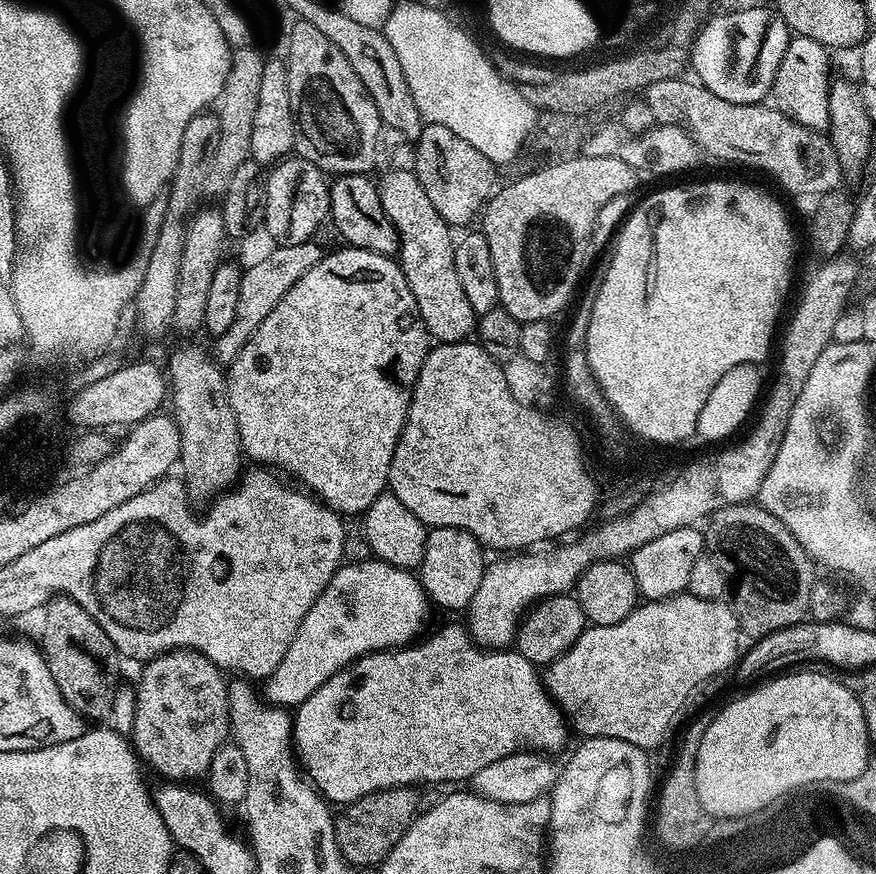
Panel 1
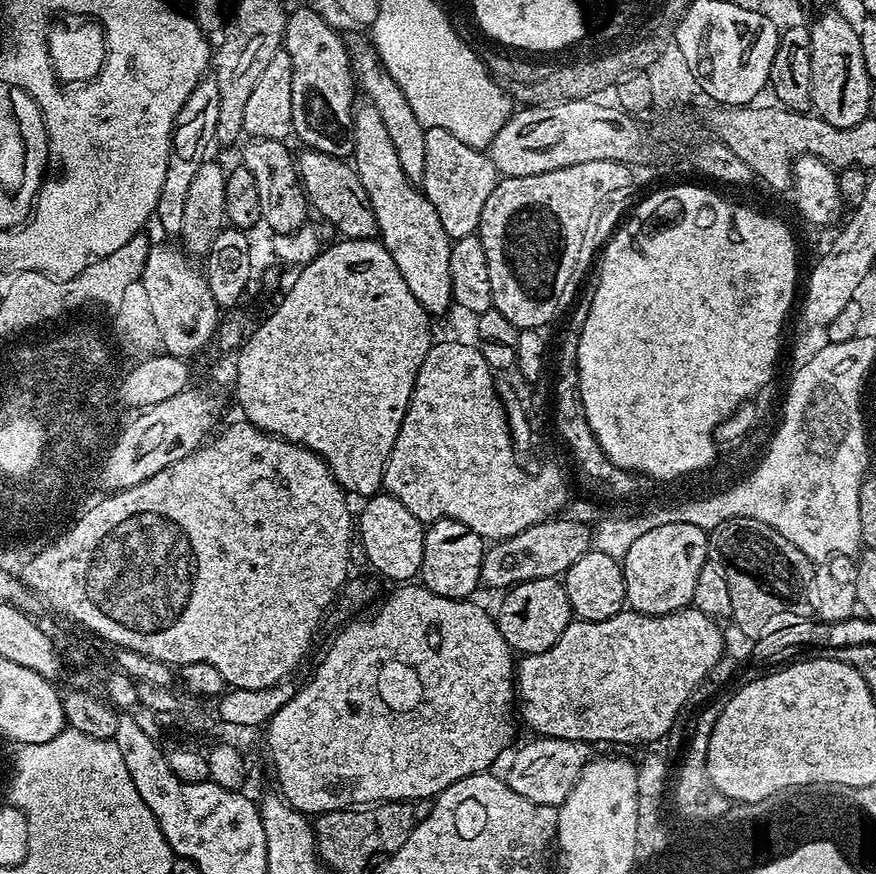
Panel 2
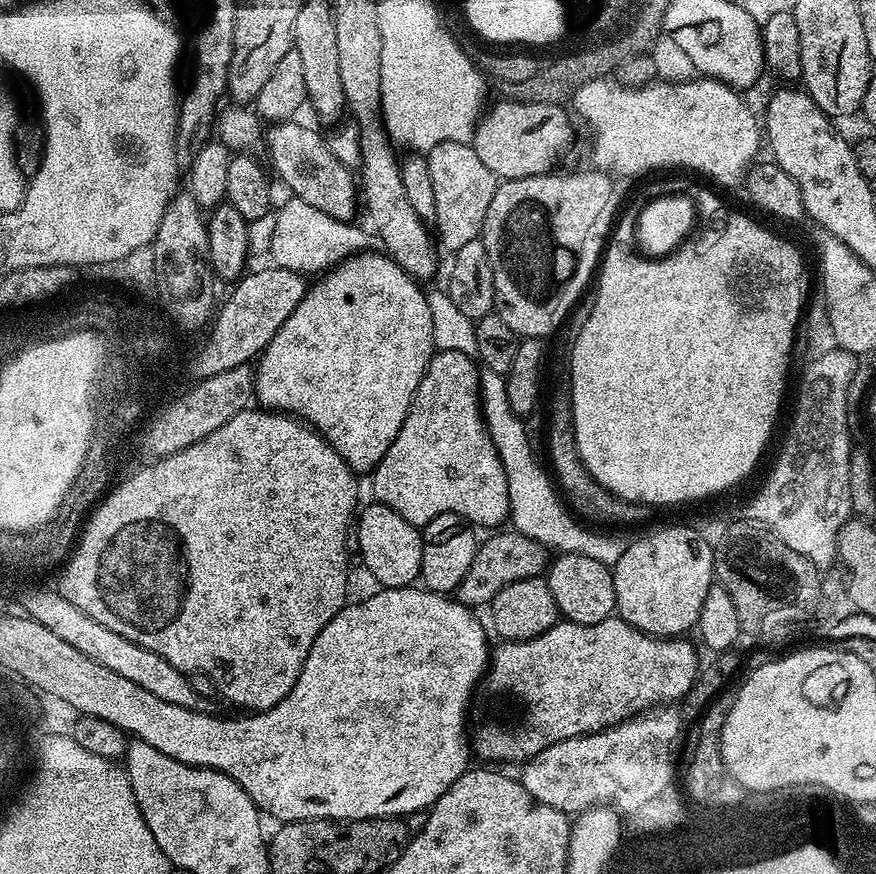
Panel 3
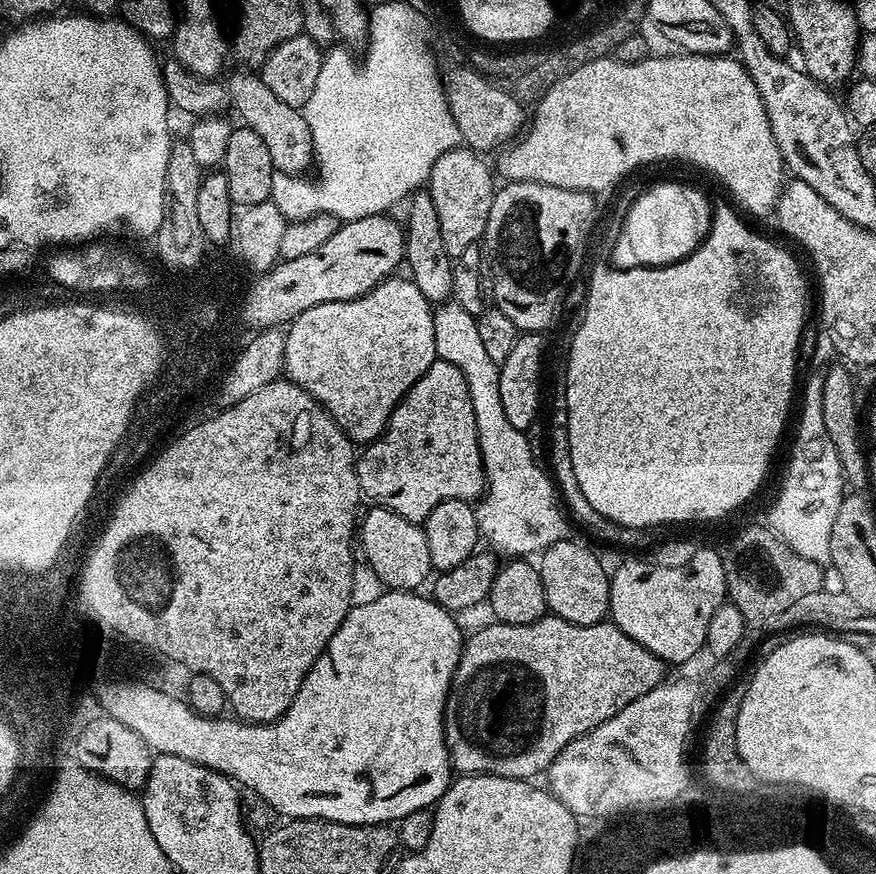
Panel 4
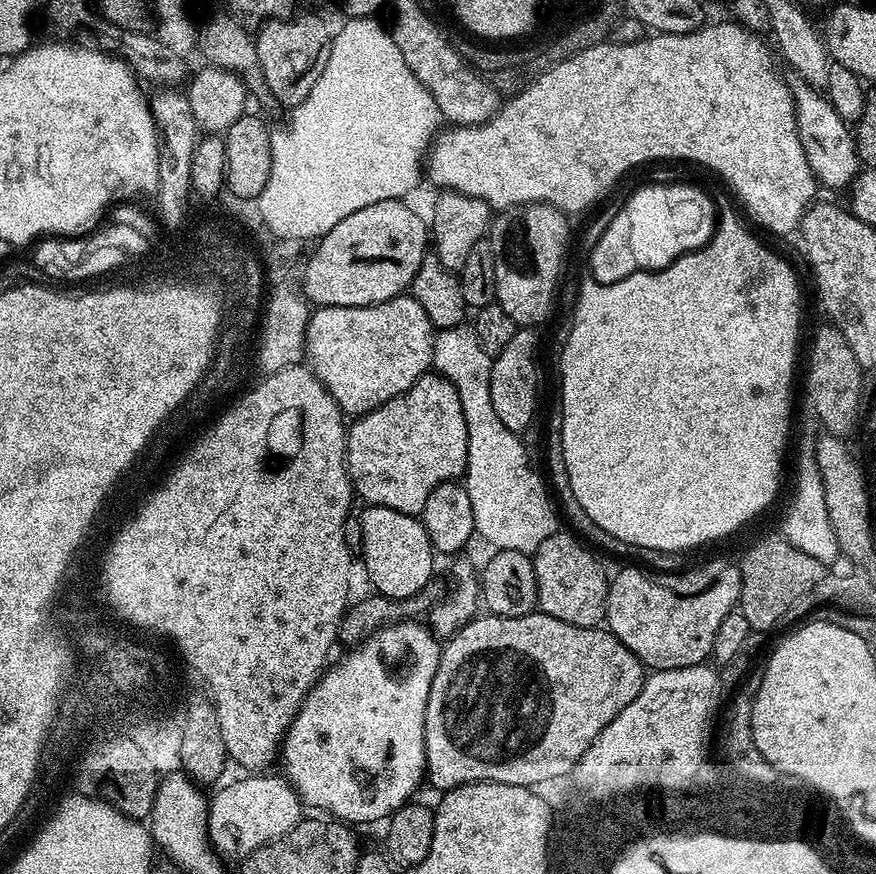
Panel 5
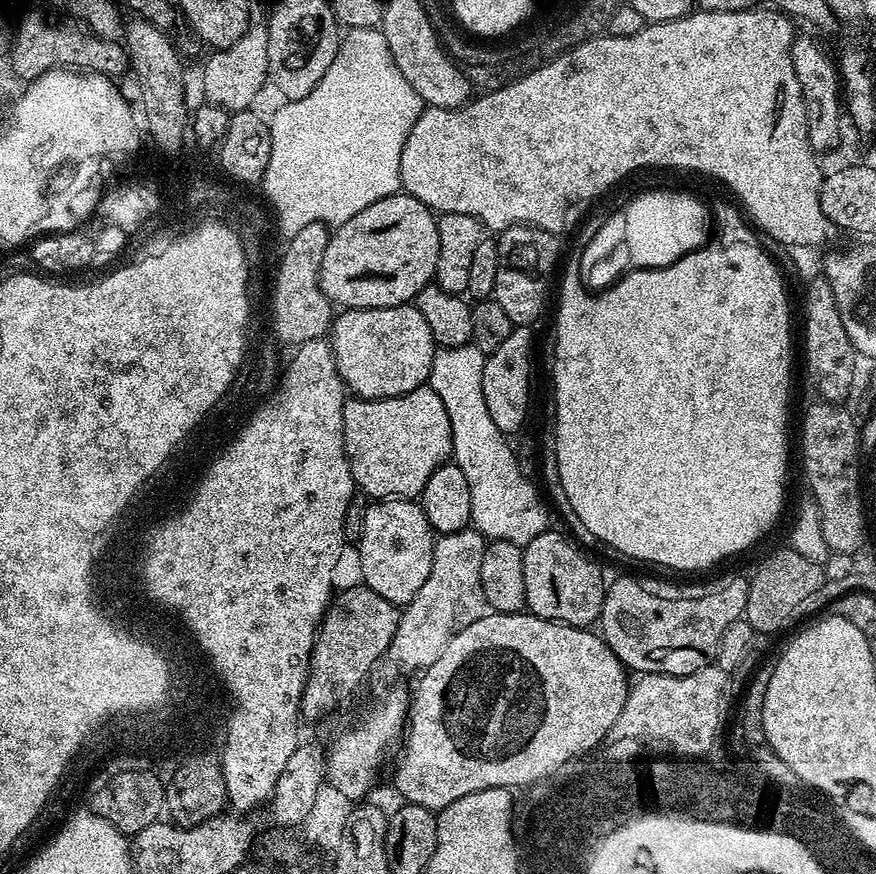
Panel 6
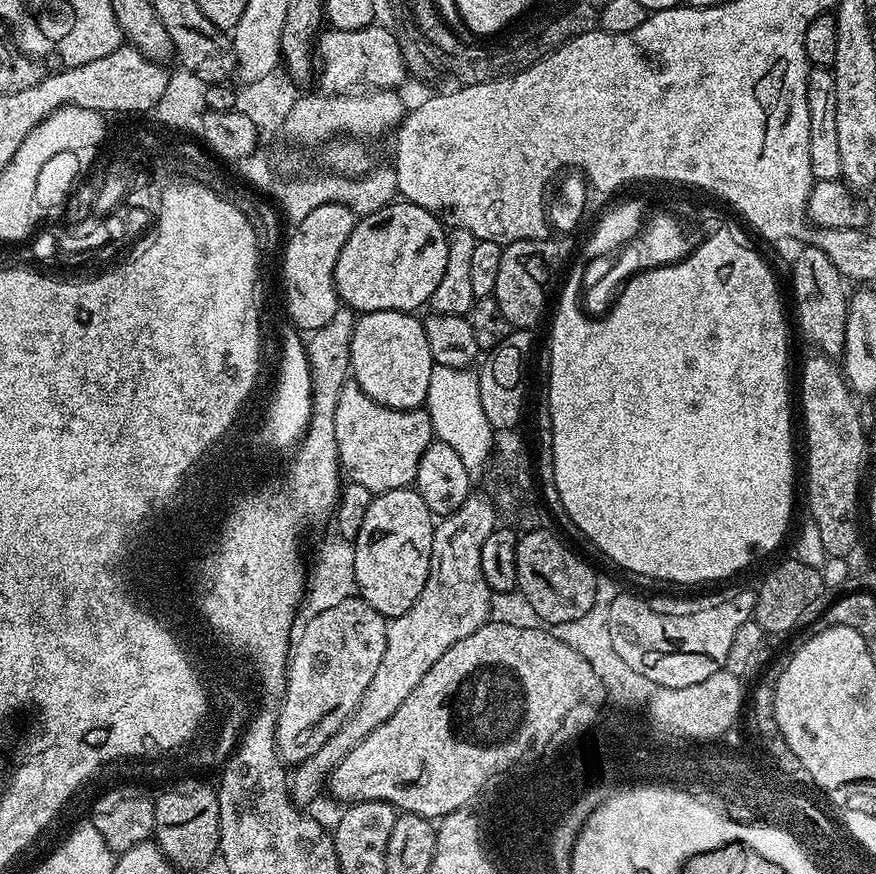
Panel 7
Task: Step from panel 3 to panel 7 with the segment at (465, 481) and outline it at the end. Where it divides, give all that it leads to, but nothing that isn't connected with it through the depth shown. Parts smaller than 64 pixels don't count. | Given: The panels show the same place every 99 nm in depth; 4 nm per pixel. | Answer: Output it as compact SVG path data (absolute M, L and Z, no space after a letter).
M349 378L338 390L338 406L334 410L334 438L338 442L338 454L343 475L349 481L366 486L373 494L389 492L395 488L407 488L415 481L418 466L426 446L434 439L431 418L423 407L411 408L403 412L397 408L387 408L374 402L359 388L355 380Z

